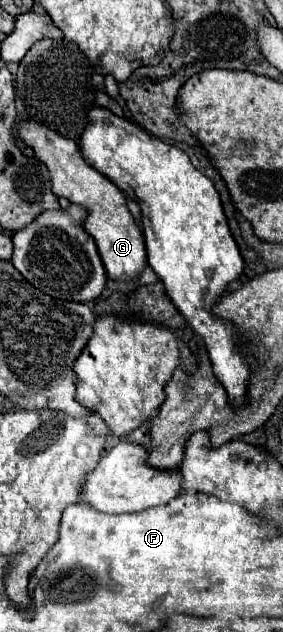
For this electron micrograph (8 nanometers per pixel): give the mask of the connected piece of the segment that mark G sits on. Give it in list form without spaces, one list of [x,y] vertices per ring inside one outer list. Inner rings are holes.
[[[37,122],[23,124],[19,134],[25,140],[25,144],[35,150],[35,156],[47,164],[53,194],[65,196],[69,202],[83,204],[89,210],[89,216],[85,220],[85,230],[95,238],[109,278],[117,280],[117,282],[135,280],[147,266],[147,252],[145,252],[141,228],[137,226],[135,218],[131,216],[131,212],[125,204],[123,192],[113,182],[109,182],[107,176],[97,172],[83,158],[79,144],[75,144],[73,140],[59,136],[57,132],[47,130],[45,126],[41,126]]]

